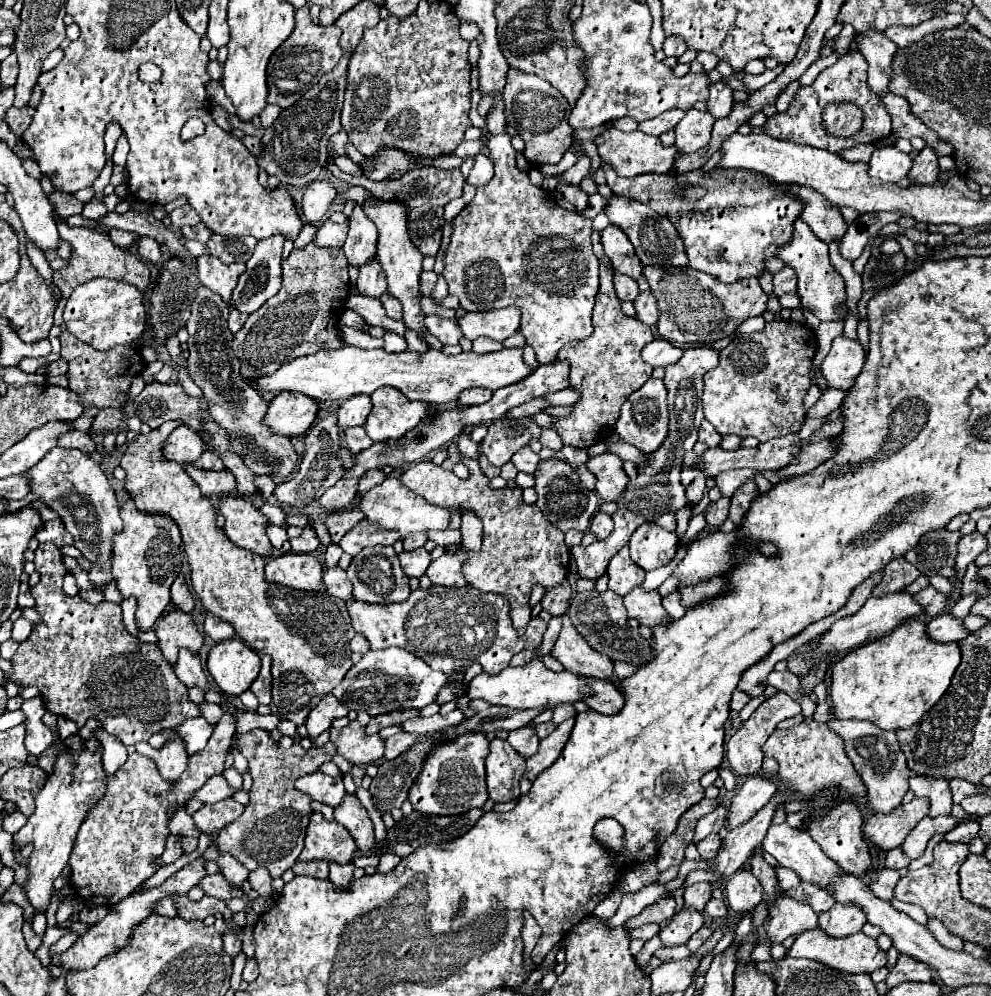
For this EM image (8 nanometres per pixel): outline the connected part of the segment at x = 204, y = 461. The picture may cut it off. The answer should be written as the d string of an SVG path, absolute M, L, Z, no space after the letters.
M206 451L196 463L194 463L196 467L200 467L200 469L216 469L216 471L220 471L220 469L224 469L224 465L222 465L222 461L214 455L214 453L210 453L210 451Z

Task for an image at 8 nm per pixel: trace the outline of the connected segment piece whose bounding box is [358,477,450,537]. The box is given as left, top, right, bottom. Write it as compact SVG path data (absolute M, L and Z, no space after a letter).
M386 477L384 483L372 487L366 491L366 495L360 495L358 509L374 523L376 527L386 527L386 529L396 529L402 533L402 537L418 533L418 531L428 531L428 529L446 529L450 521L450 511L442 507L434 507L426 503L426 499L418 497L410 489L406 489L398 479Z

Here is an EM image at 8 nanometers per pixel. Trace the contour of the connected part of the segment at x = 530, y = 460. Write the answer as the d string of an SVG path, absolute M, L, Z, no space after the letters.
M522 447L522 451L518 451L514 457L512 457L512 463L516 465L518 471L524 471L524 473L534 473L538 463L540 463L540 457L530 449L530 447Z

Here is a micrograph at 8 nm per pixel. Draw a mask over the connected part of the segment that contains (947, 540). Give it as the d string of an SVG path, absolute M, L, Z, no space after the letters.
M948 529L926 533L918 541L918 547L908 551L904 557L926 577L944 575L948 579L954 579L954 557L960 537L960 531L952 533Z

